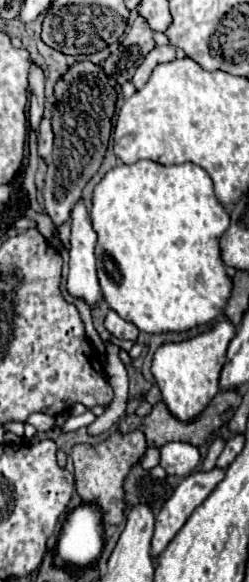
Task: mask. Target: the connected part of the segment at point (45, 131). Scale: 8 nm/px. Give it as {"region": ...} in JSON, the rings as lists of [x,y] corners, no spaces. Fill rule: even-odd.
{"region":[[[43,117],[39,125],[39,155],[49,159],[53,151],[53,131],[51,131],[51,119]]]}

